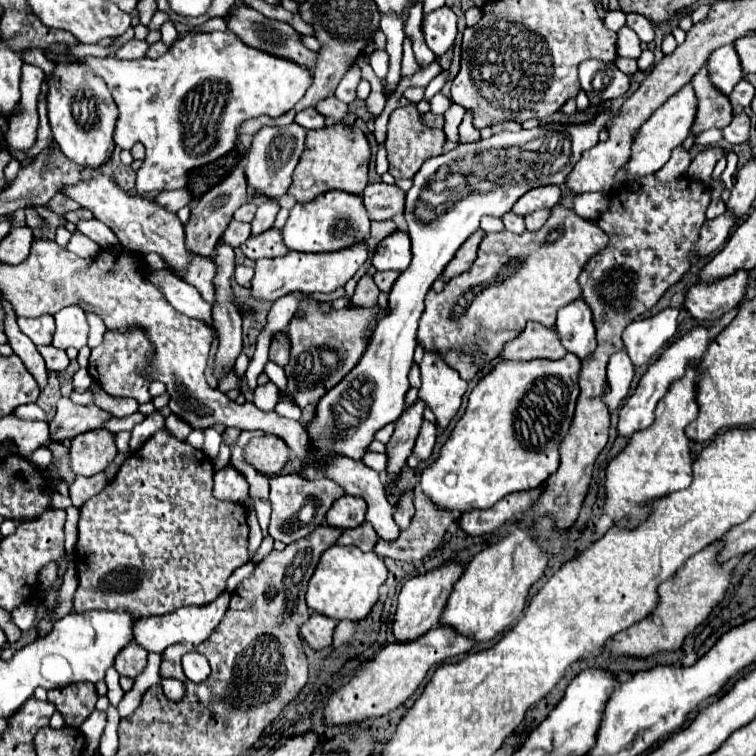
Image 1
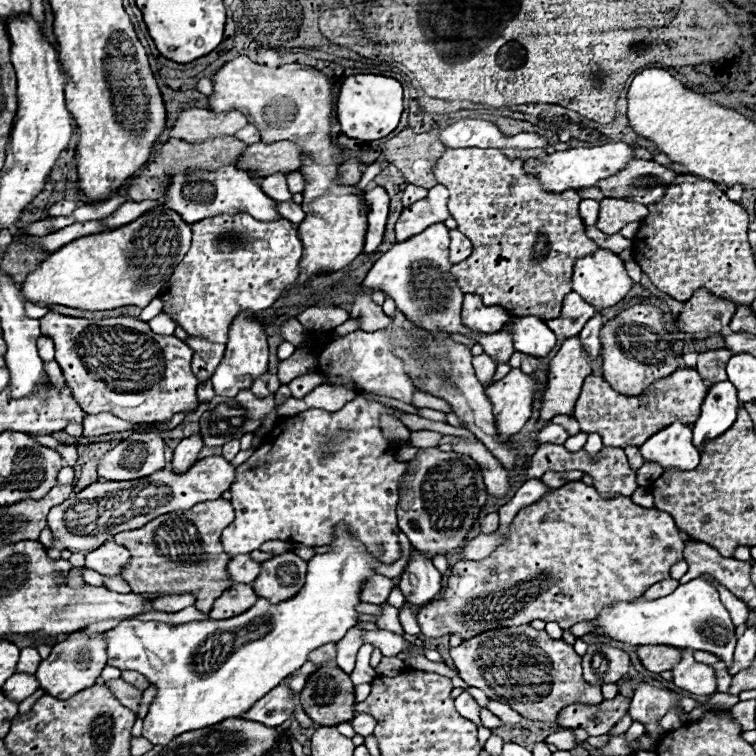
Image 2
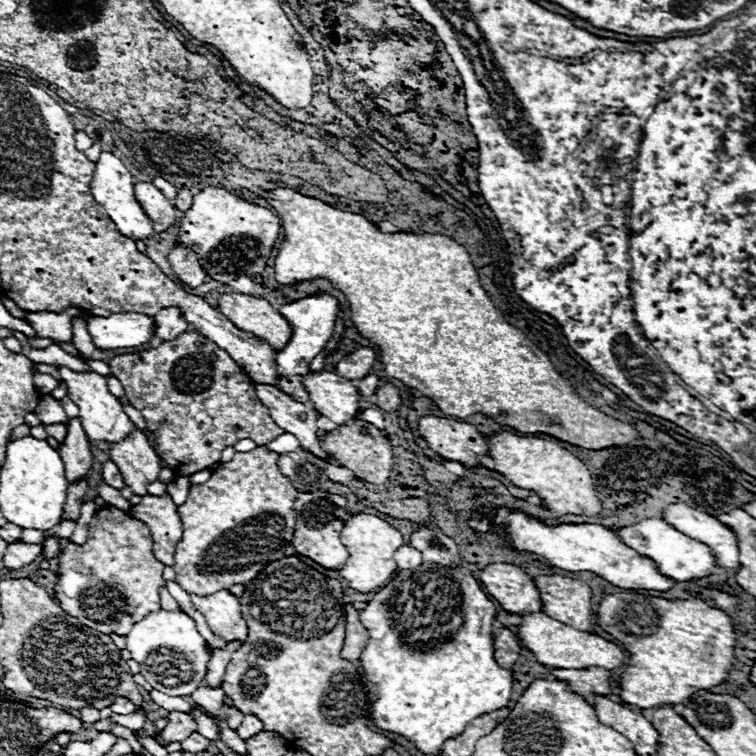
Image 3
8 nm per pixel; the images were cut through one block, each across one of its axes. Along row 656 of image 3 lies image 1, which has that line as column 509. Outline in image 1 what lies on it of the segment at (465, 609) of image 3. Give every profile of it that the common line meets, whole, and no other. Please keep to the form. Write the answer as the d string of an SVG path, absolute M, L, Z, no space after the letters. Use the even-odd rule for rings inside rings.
M566 354L566 358L556 362L502 360L476 384L468 398L464 418L456 424L452 436L442 446L438 460L422 472L420 486L424 494L434 498L434 502L438 502L440 506L462 512L474 508L490 508L512 492L538 488L554 470L558 470L558 448L570 428L574 404L580 392L578 372L580 360L574 354Z

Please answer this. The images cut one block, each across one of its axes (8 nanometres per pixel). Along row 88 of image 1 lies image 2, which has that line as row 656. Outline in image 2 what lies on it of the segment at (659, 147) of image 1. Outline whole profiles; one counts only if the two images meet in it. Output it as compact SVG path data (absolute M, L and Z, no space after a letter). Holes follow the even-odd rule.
M682 650L680 662L676 664L676 668L672 668L672 682L682 690L688 690L700 696L716 692L714 668L708 664L696 662L692 656L692 650Z

